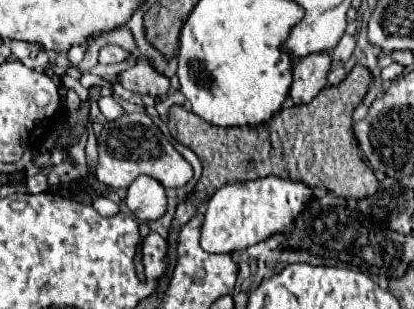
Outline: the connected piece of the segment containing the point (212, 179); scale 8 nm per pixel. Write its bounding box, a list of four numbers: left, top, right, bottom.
[167,66,379,200]

